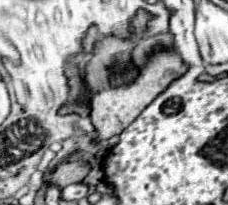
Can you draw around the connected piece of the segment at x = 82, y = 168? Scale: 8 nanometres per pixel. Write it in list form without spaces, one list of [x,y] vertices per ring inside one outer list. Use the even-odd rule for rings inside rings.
[[[72,161],[72,163],[60,163],[52,173],[46,171],[44,179],[50,181],[52,187],[66,187],[70,183],[78,183],[84,181],[84,177],[90,171],[90,163],[86,161]]]

